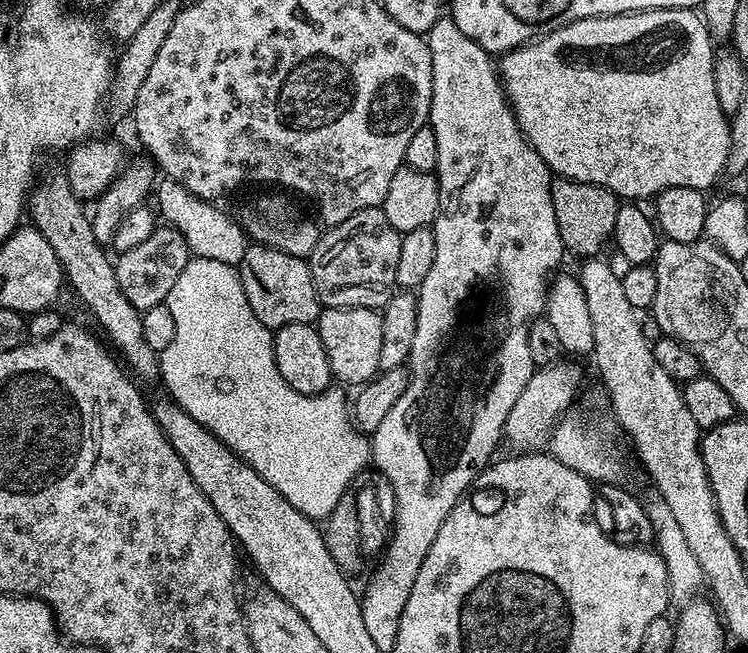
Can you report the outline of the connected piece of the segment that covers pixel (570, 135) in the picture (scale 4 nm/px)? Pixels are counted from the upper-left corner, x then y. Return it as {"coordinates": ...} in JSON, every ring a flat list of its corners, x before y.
{"coordinates":[[651,8,645,12,624,12,620,16,591,16,590,18,575,20,566,26,562,26,558,30,547,32,538,40,521,44,520,47,513,48,511,52,503,53,498,60,498,75,500,77,500,83,504,86,504,95,508,98,508,104,511,106,512,112,516,116,518,126,524,132,524,137,528,139,530,146,534,146,534,150,538,150,538,158,542,158,542,162,546,162,548,171,555,174,557,177,565,180,577,180,583,184,593,184,599,188,605,188,606,190,610,190,617,198,624,202,644,202,647,196,649,196,649,198,655,198,668,188,690,186,691,188,708,190,708,187,710,187,720,175,722,177,725,175,728,166,728,155,730,154,730,120,722,110,722,106,718,106,718,90,714,90,714,41,708,32,708,28,704,25,703,19,701,19,693,9]]}

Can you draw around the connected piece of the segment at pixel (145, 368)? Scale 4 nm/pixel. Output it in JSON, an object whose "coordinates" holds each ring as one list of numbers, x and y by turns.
{"coordinates":[[63,167,48,168,44,172,44,177,42,176,43,172,26,201,27,215,32,215,31,227,38,229,42,238,46,238,50,246,54,246,70,288,72,284,77,298,88,307,90,315,96,316,97,322,100,323,99,331,110,342,112,339,113,344,120,350,119,355,123,361,126,364,128,362,127,367,141,381,159,381,160,357,149,342,146,342,142,312,135,308,119,289,115,277,115,263,110,258,108,261,108,256,104,253,107,252,105,247,94,238,89,213,74,194,74,190,70,190,67,171]]}

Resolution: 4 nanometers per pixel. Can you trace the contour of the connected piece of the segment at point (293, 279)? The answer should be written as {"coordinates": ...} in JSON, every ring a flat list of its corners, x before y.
{"coordinates":[[252,242,242,255,238,271,242,289,246,290,246,299,262,326,275,330,294,322,315,324,320,319,322,305,305,257,286,254,268,244]]}

